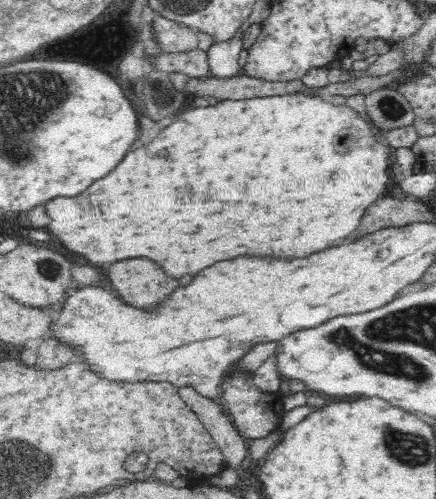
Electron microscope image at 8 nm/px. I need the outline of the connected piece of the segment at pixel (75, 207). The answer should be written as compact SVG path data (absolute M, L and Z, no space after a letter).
M303 92L275 95L275 97L257 97L245 101L223 100L213 107L193 107L185 109L175 123L163 129L149 145L127 153L125 159L105 177L91 183L81 195L75 197L57 197L46 202L45 209L52 221L45 228L56 239L61 239L61 244L67 245L71 252L81 253L81 256L91 259L93 263L117 261L121 257L153 257L161 261L173 277L183 277L185 273L195 275L201 269L223 261L225 257L237 257L241 253L287 253L287 245L291 245L291 253L303 257L311 251L321 251L331 247L335 241L349 237L361 225L365 211L383 197L390 196L393 187L391 165L397 166L393 146L381 134L371 127L371 123L363 120L361 115L343 103L332 103L331 98L321 94L305 94Z

